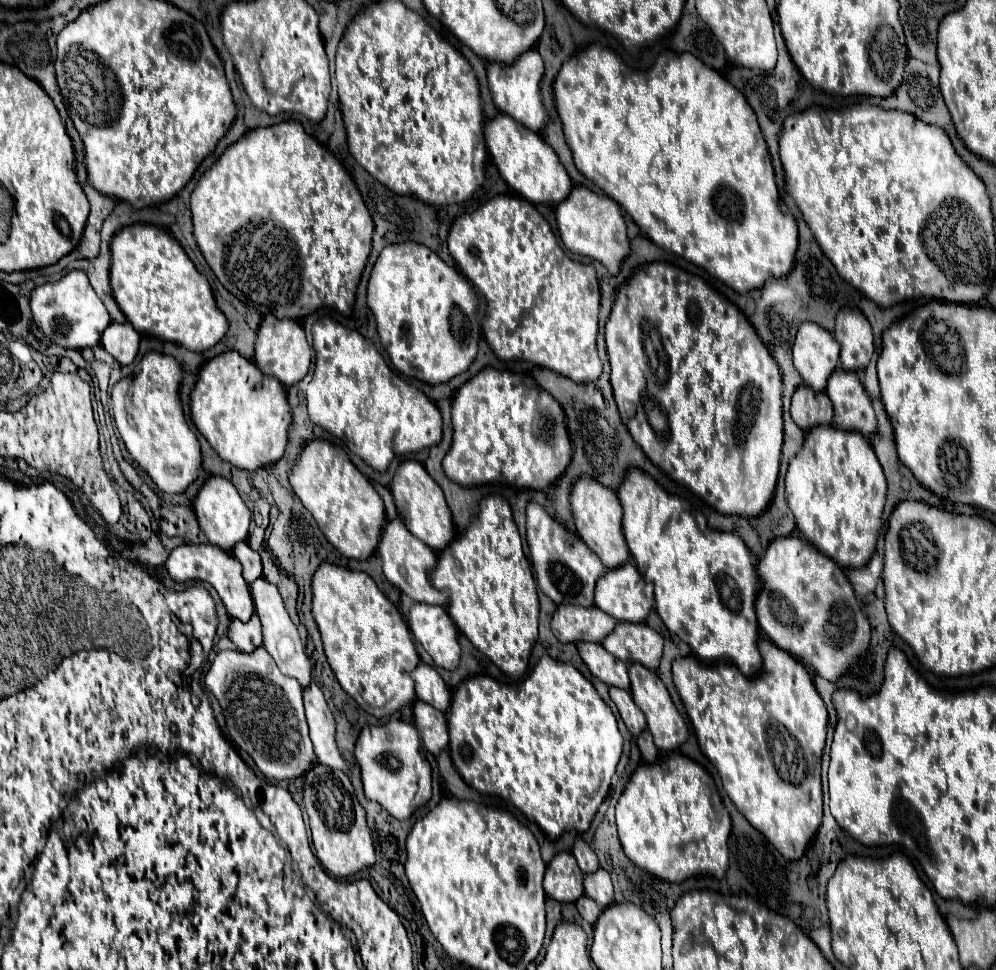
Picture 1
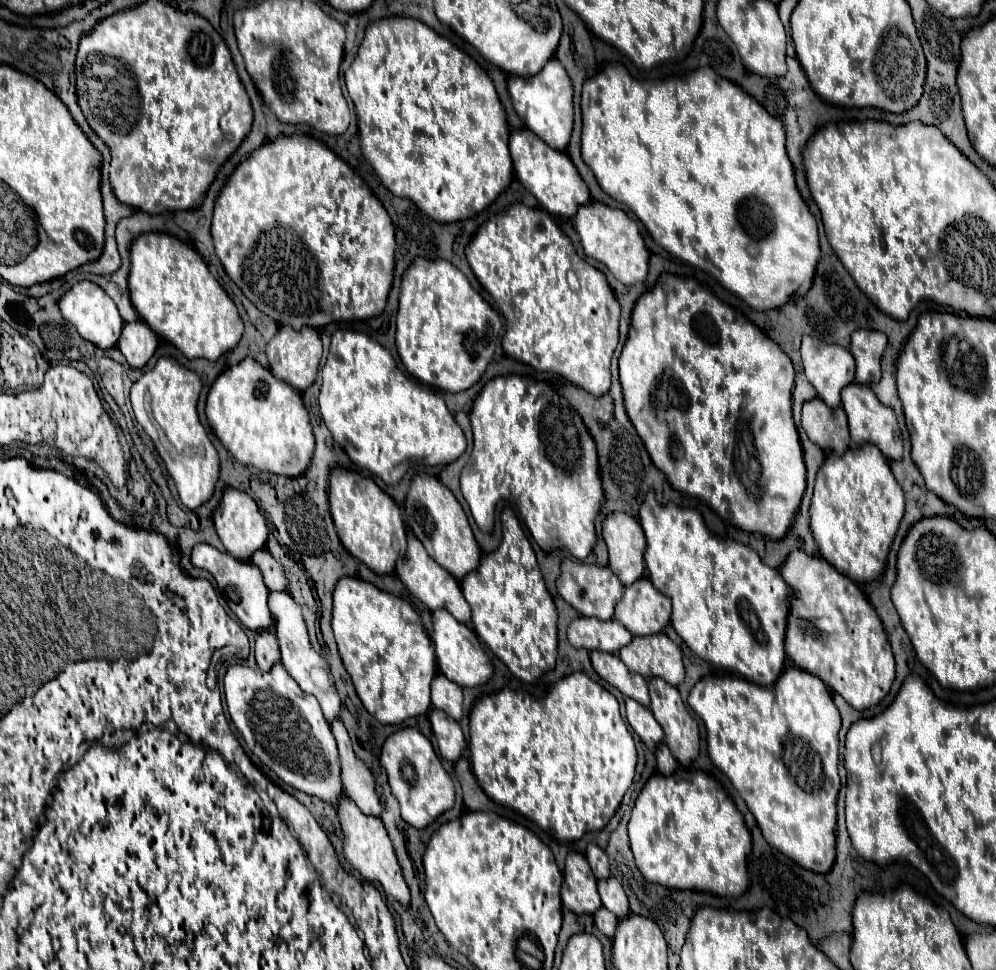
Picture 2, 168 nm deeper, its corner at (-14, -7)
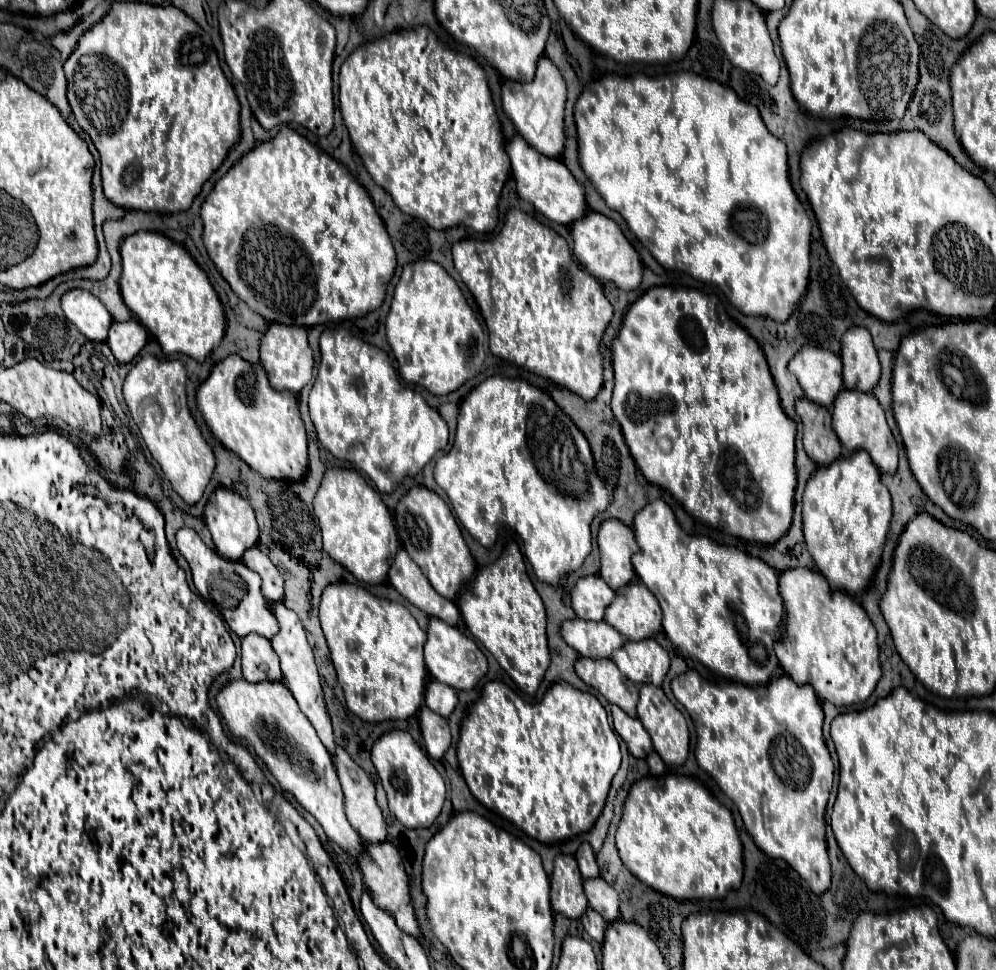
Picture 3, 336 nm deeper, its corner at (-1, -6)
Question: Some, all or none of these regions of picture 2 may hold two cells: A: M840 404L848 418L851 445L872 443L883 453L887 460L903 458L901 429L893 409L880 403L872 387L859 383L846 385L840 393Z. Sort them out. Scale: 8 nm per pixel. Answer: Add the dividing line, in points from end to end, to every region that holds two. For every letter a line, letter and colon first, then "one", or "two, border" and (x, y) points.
A: one

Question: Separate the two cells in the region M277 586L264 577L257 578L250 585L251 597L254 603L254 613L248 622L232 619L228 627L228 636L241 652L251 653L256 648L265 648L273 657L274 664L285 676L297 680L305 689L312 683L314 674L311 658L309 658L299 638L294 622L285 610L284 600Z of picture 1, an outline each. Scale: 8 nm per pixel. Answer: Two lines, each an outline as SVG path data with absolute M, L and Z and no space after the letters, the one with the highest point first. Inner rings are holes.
M264 577L257 578L250 585L251 597L254 603L254 613L261 619L263 643L269 655L273 657L274 664L285 676L297 680L305 689L312 683L314 674L312 671L311 658L309 658L299 638L299 634L294 622L285 610L284 600L277 590L277 586L266 580Z
M253 613L248 622L232 619L228 636L241 652L251 653L262 647L263 634L261 619Z

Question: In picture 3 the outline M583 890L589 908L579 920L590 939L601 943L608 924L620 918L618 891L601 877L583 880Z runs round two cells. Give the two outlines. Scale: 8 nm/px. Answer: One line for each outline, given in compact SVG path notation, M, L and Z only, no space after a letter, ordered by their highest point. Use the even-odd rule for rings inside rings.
M603 878L583 880L583 890L588 899L589 908L596 910L606 922L611 923L620 918L618 891Z
M587 908L579 920L581 920L583 930L587 932L590 939L600 943L604 941L604 935L609 923L596 910Z

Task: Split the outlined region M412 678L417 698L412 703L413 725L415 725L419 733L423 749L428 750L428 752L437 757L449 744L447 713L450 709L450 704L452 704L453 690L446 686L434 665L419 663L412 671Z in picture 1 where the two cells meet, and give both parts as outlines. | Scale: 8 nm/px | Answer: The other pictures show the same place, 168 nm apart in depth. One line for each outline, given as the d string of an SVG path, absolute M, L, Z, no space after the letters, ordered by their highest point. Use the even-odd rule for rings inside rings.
M419 663L412 671L416 698L437 708L437 711L448 713L452 704L453 690L446 686L434 665Z
M419 699L412 703L412 710L413 725L419 733L423 749L437 757L449 744L447 714Z

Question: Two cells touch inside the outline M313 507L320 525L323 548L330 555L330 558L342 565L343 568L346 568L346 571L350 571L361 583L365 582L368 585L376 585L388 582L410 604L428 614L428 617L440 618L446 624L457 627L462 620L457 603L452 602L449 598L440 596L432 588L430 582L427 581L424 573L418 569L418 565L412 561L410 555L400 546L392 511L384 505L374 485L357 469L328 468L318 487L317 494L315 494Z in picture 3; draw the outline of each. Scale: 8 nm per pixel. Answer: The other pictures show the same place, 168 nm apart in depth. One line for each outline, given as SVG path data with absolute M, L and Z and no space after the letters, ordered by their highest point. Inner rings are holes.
M328 468L315 494L313 507L320 525L323 548L330 558L346 568L346 571L350 571L361 583L376 585L387 582L388 571L400 543L393 513L384 505L374 485L355 468Z
M401 546L389 568L387 582L410 604L428 614L428 617L440 618L454 627L461 622L462 617L457 603L440 596L432 588L424 573Z

